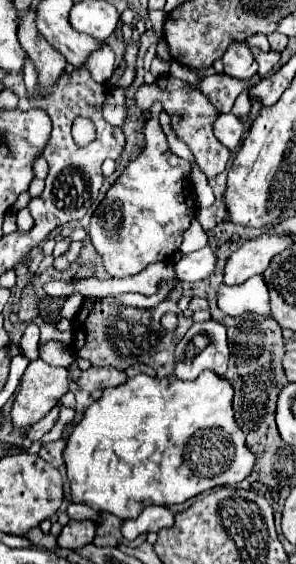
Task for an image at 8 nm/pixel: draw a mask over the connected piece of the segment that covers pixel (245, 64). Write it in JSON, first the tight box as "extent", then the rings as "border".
{"extent":[223,44,257,80],"border":[[[231,44],[223,56],[223,64],[225,74],[239,80],[249,80],[249,76],[257,74],[257,64],[247,44]]]}

